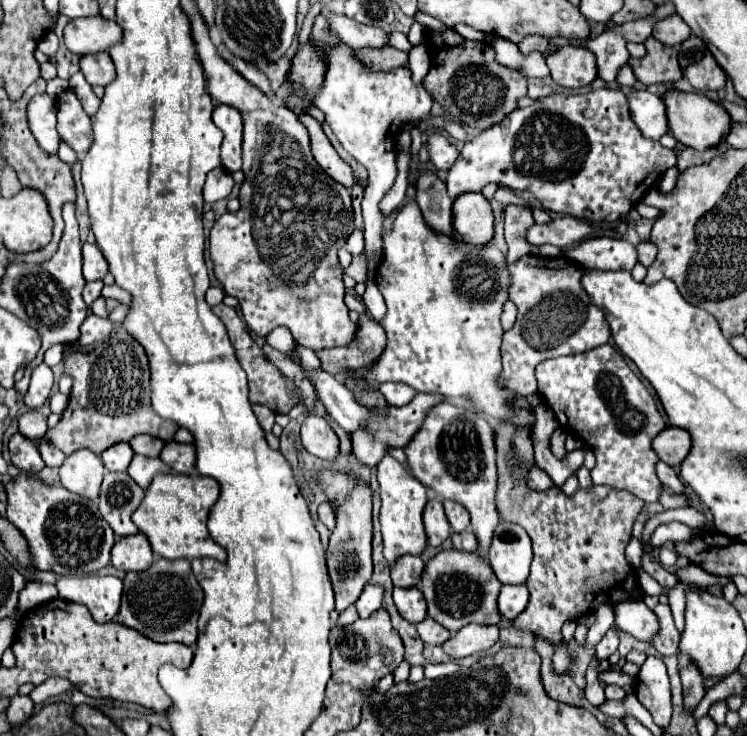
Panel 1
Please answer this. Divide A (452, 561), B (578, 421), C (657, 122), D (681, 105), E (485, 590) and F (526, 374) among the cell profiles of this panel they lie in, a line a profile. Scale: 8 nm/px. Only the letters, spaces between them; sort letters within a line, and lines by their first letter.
A E
B
C
D
F

